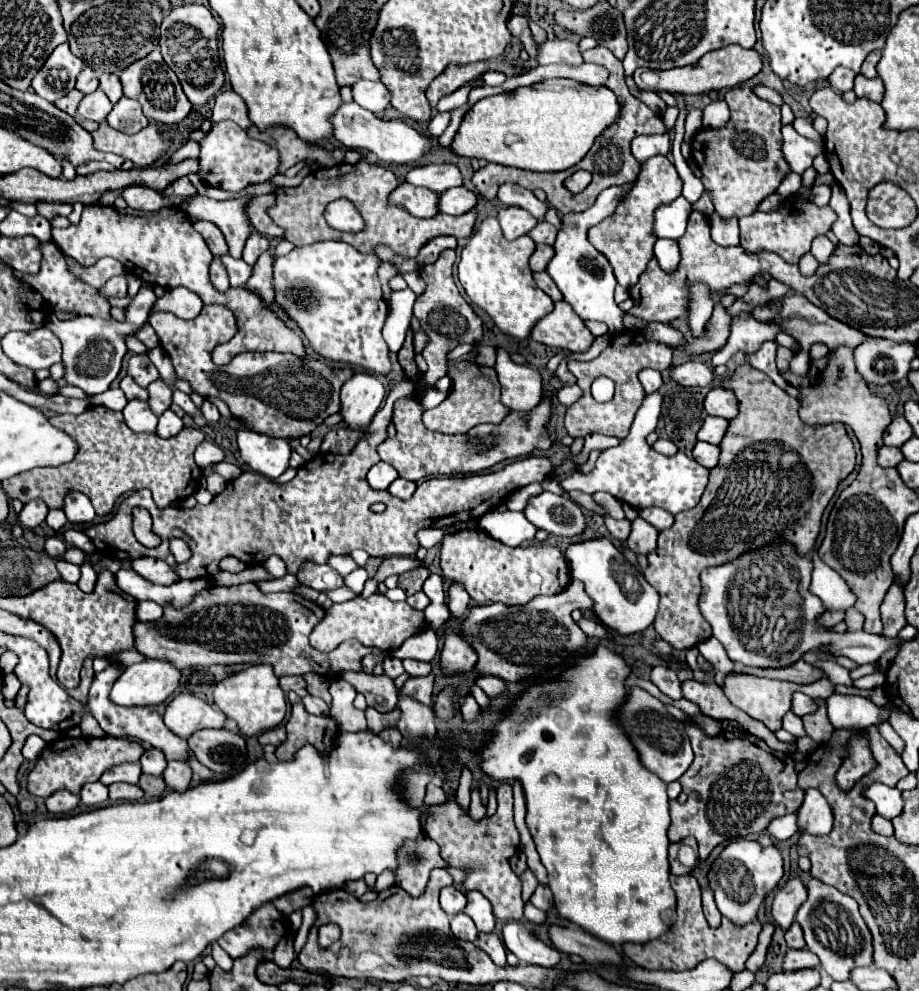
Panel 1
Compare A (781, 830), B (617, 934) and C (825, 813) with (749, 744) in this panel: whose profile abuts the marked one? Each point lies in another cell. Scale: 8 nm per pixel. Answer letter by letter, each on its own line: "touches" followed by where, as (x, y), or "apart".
A: touches (778, 817)
B: touches (667, 830)
C: touches (801, 803)

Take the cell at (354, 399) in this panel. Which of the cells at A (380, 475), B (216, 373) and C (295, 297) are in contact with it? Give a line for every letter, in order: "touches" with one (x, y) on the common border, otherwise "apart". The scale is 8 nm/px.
A: apart
B: touches (340, 390)
C: touches (366, 371)

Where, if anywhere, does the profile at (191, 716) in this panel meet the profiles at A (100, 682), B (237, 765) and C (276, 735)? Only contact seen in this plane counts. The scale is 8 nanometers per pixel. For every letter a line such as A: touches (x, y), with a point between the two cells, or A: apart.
A: touches (170, 729)
B: touches (205, 728)
C: apart

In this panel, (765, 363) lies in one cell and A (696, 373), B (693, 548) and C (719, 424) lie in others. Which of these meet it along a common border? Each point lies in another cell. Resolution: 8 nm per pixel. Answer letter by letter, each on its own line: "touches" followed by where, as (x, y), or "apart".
A: apart
B: touches (766, 375)
C: apart

